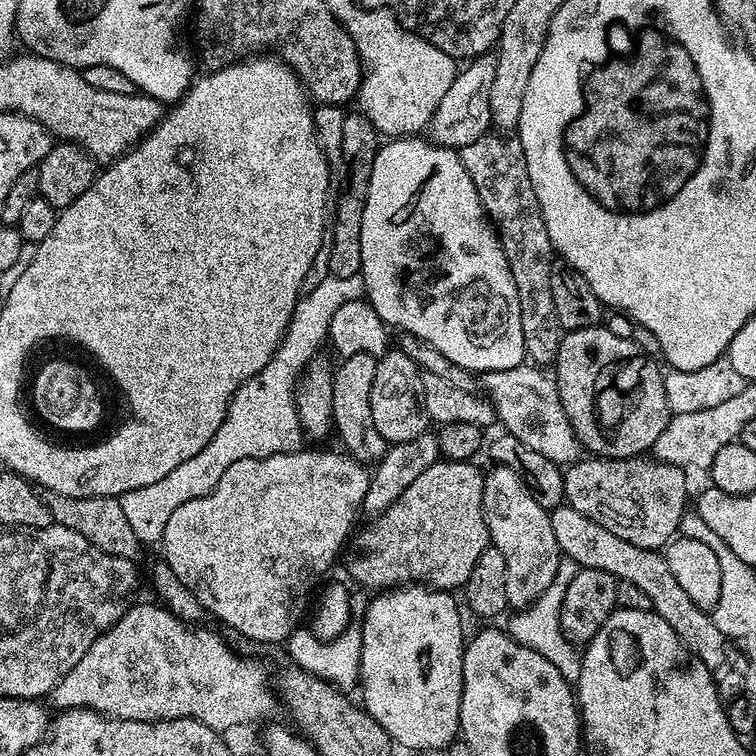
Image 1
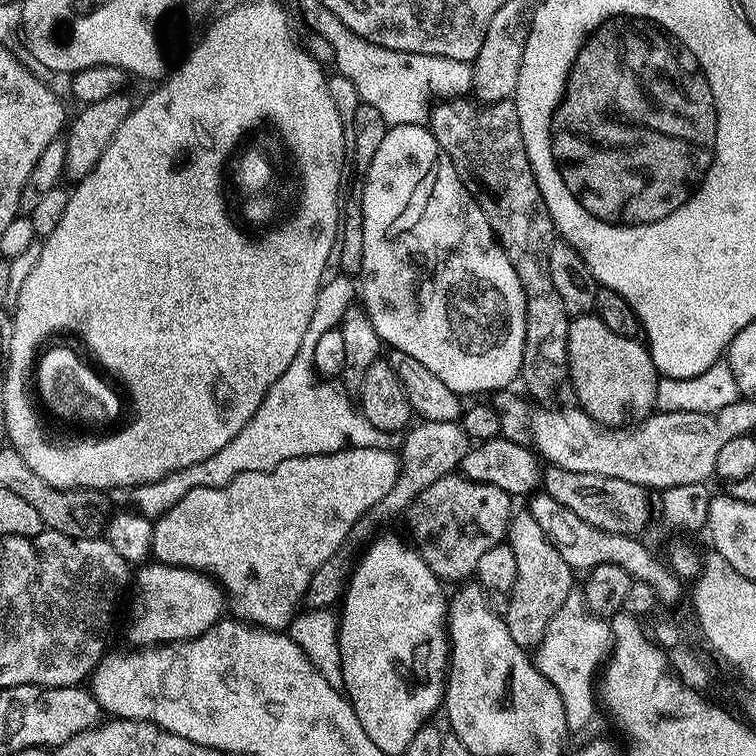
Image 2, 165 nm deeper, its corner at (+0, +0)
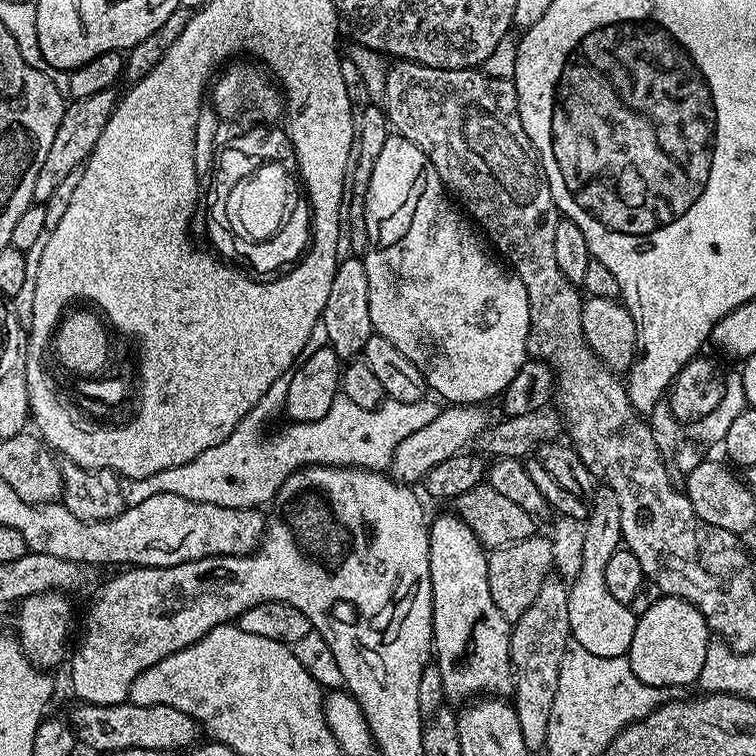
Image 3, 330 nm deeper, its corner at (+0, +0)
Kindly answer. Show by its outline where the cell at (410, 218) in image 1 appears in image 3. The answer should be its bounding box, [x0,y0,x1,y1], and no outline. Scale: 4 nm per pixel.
[362,134,530,405]

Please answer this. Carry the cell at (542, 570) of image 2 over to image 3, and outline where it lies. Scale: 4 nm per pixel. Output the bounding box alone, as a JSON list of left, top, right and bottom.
[510,574,570,750]

